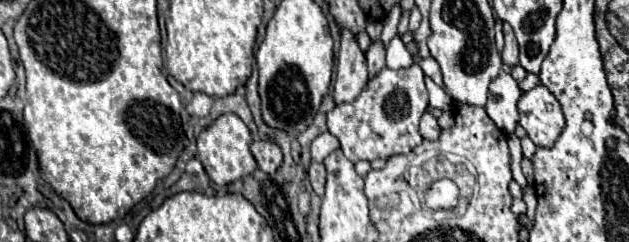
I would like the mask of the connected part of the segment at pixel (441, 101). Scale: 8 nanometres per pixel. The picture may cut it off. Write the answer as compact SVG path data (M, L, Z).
M427 78L425 84L427 84L427 90L429 90L429 106L431 108L439 108L443 112L451 112L453 110L453 102L451 102L451 98L447 100L445 90L439 88L431 78Z

